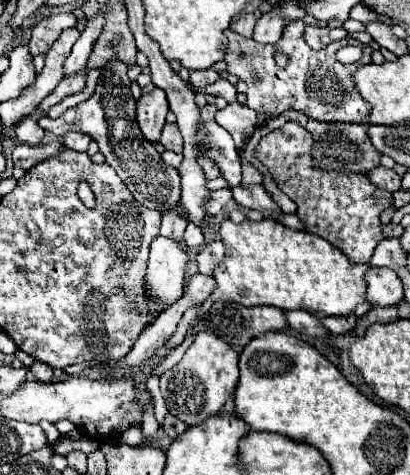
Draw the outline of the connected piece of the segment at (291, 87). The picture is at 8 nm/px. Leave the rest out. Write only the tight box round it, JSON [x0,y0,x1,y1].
[225,20,369,126]

